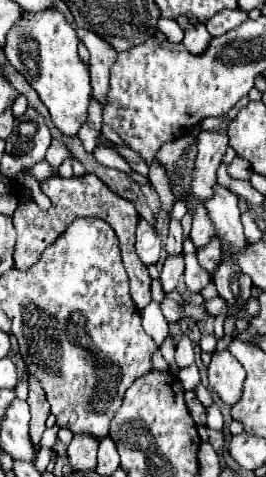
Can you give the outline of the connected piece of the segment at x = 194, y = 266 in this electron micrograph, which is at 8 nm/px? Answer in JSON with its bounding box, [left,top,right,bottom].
[183,238,211,292]

